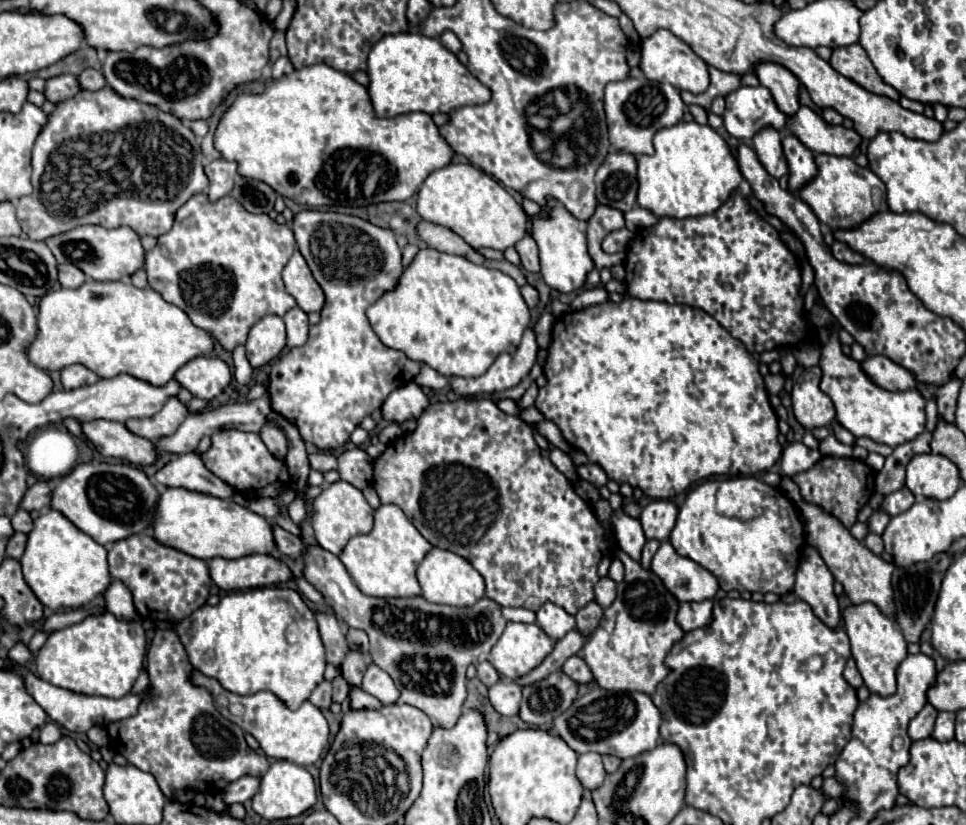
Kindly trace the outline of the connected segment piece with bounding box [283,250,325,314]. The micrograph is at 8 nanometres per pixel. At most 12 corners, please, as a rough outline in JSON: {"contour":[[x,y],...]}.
{"contour":[[301,252],[283,268],[285,290],[303,312],[321,312],[325,294]]}

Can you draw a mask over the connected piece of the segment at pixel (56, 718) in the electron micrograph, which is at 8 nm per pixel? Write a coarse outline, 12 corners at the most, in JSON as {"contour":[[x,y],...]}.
{"contour":[[13,664],[53,722],[69,732],[133,716],[143,694],[85,696]]}

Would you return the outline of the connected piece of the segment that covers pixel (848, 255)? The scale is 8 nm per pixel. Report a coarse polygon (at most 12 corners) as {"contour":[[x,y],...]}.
{"contour":[[835,242],[831,252],[839,262],[865,264],[861,254]]}

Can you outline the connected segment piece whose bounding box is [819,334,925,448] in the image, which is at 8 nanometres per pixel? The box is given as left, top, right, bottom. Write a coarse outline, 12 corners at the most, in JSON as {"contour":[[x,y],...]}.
{"contour":[[823,346],[821,390],[855,438],[895,448],[925,430],[917,390],[889,392]]}

